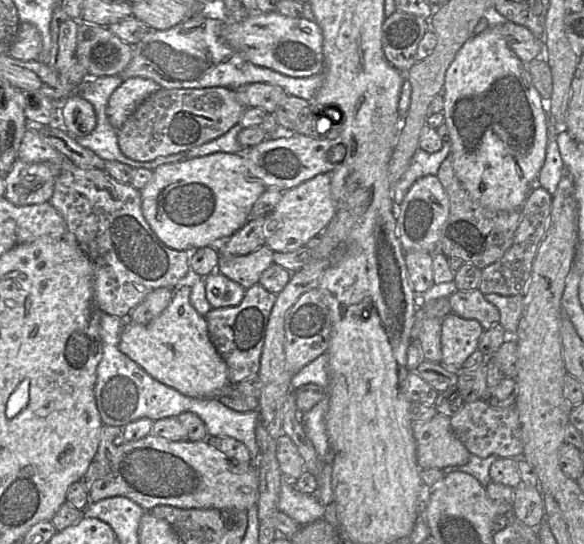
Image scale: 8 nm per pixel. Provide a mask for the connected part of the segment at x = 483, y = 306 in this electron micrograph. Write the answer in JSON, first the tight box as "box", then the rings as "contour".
{"box":[449,288,499,330],"contour":[[[478,288],[474,291],[456,290],[449,297],[449,302],[453,313],[464,319],[479,321],[484,330],[490,330],[499,323],[498,308],[487,301]]]}

